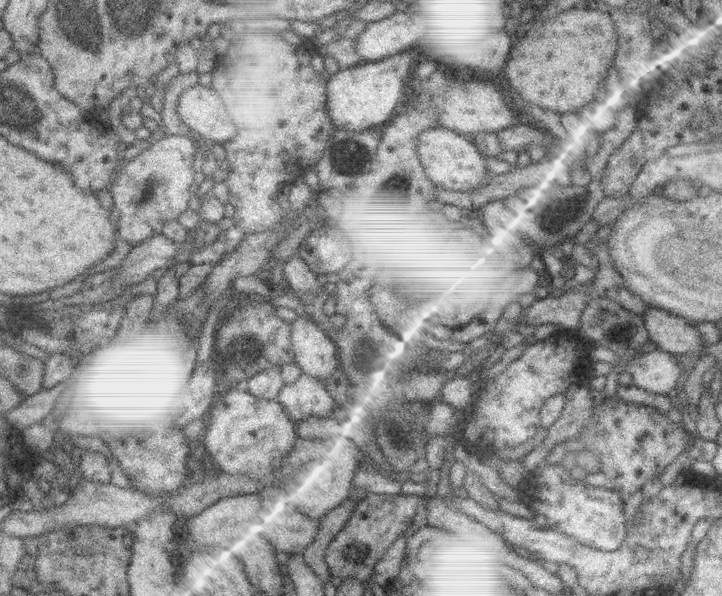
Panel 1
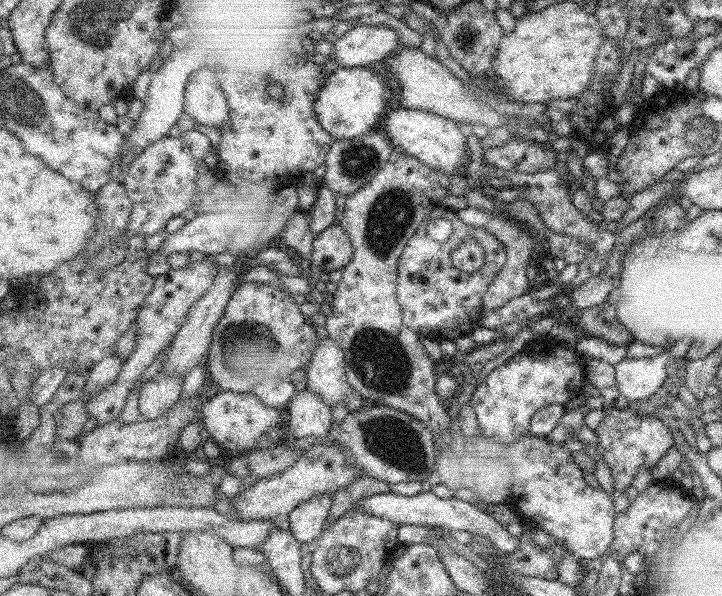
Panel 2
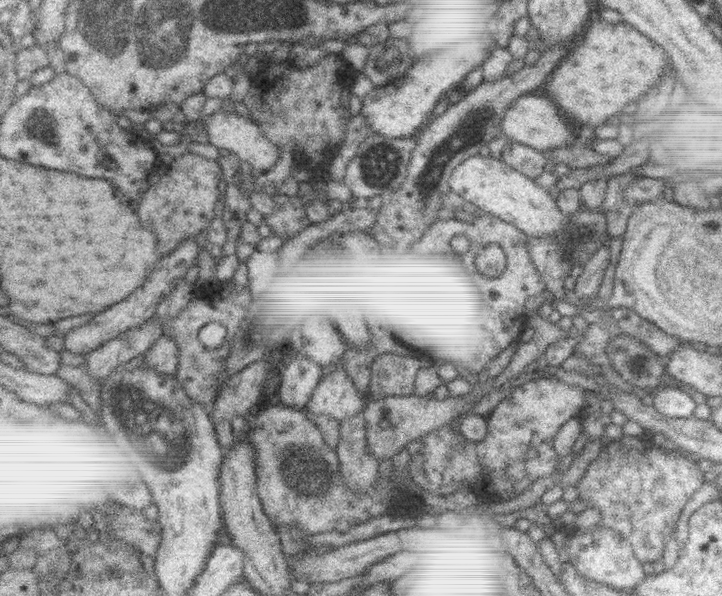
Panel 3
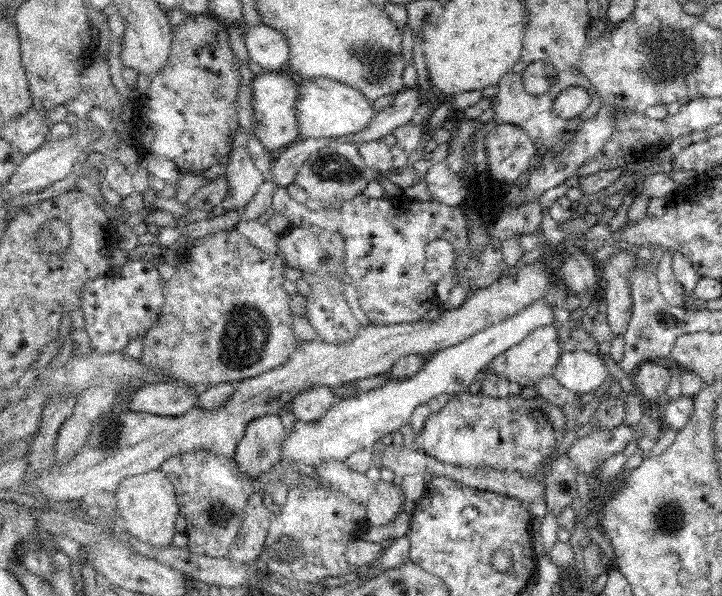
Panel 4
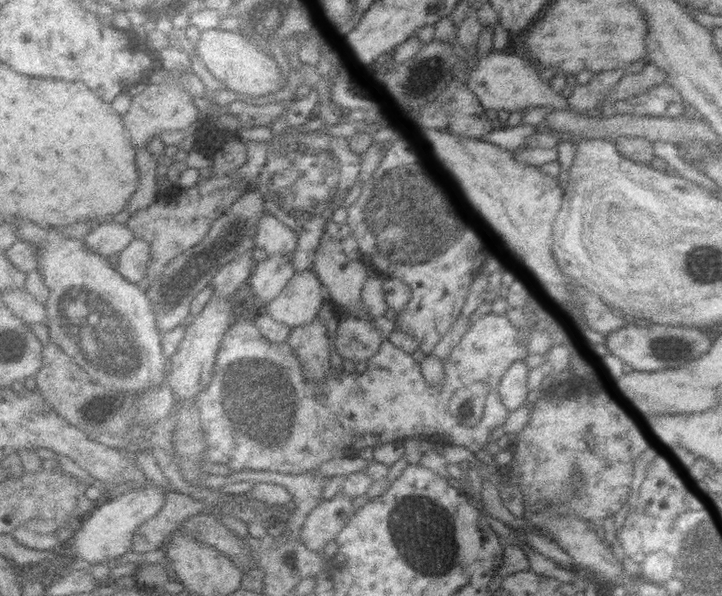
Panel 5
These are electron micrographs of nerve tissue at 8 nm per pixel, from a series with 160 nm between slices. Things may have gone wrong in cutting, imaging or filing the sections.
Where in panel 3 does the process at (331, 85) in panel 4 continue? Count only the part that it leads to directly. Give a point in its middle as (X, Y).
(483, 181)

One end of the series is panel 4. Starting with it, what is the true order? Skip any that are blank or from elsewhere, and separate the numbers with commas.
4, 2, 1, 3, 5

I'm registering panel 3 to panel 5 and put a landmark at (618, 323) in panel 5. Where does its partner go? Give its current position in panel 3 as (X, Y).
(689, 350)

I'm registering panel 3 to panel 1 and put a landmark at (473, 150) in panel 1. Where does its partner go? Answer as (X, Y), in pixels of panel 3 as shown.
(499, 167)

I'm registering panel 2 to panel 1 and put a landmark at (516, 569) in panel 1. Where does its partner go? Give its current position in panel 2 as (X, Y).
(509, 576)

